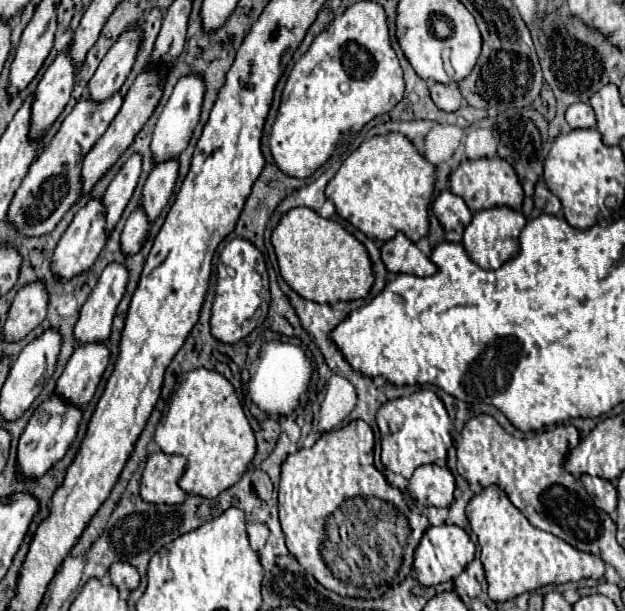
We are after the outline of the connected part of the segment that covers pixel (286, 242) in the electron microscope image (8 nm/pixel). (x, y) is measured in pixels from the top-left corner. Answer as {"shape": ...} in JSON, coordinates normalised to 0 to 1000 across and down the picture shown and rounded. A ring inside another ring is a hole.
{"shape":[[[462,342],[437,375],[434,398],[450,453],[485,489],[504,496],[565,493],[584,486],[597,466],[594,427],[584,404],[539,362],[517,358],[501,342]]]}

